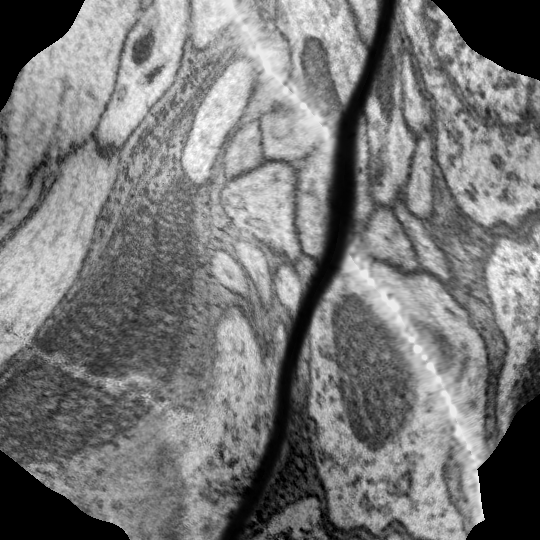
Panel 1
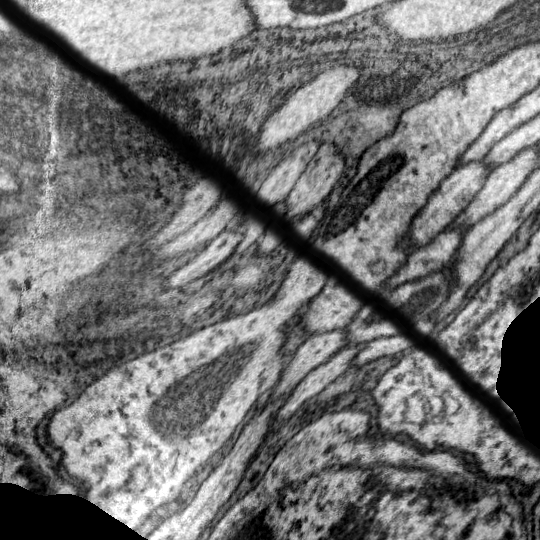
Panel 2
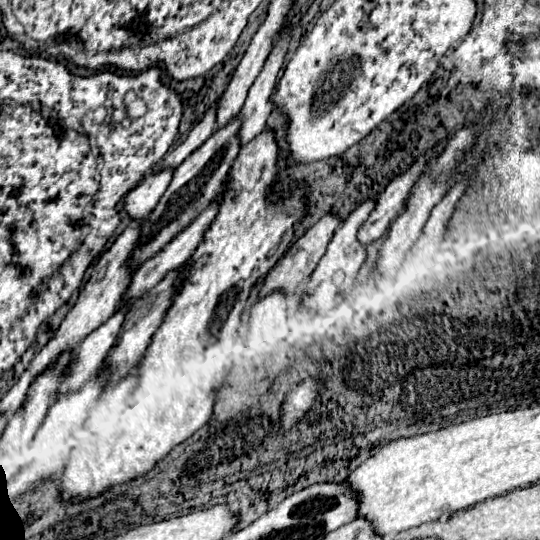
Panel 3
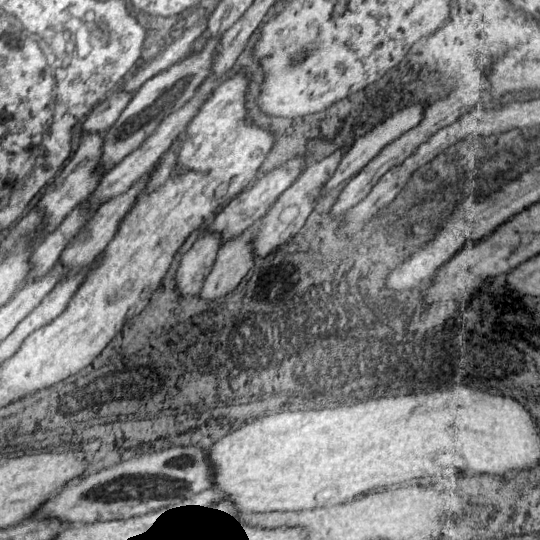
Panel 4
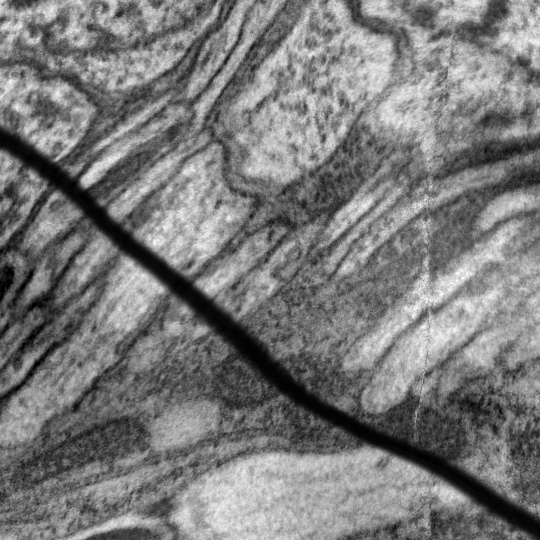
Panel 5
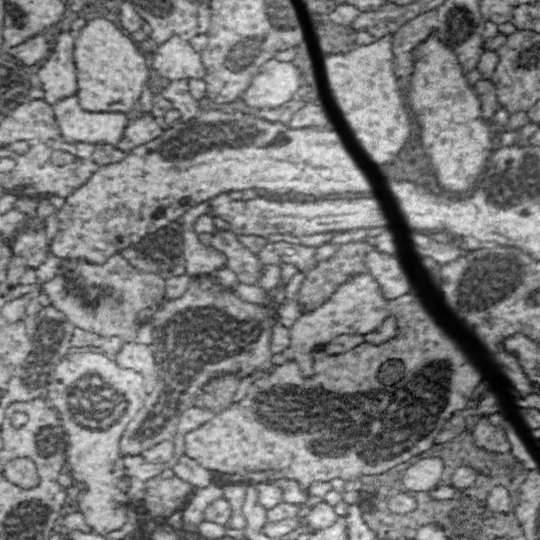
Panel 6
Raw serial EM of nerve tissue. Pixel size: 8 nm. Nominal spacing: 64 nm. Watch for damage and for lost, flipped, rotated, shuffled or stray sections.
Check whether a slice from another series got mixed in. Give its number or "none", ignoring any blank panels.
6

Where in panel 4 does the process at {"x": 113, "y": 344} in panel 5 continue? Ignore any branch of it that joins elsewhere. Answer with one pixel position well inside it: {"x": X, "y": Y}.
{"x": 222, "y": 152}

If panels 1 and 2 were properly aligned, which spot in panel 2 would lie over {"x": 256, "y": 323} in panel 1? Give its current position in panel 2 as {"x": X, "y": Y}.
{"x": 172, "y": 230}

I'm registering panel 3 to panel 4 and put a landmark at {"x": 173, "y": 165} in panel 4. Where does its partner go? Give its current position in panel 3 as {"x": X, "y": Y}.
{"x": 236, "y": 218}

